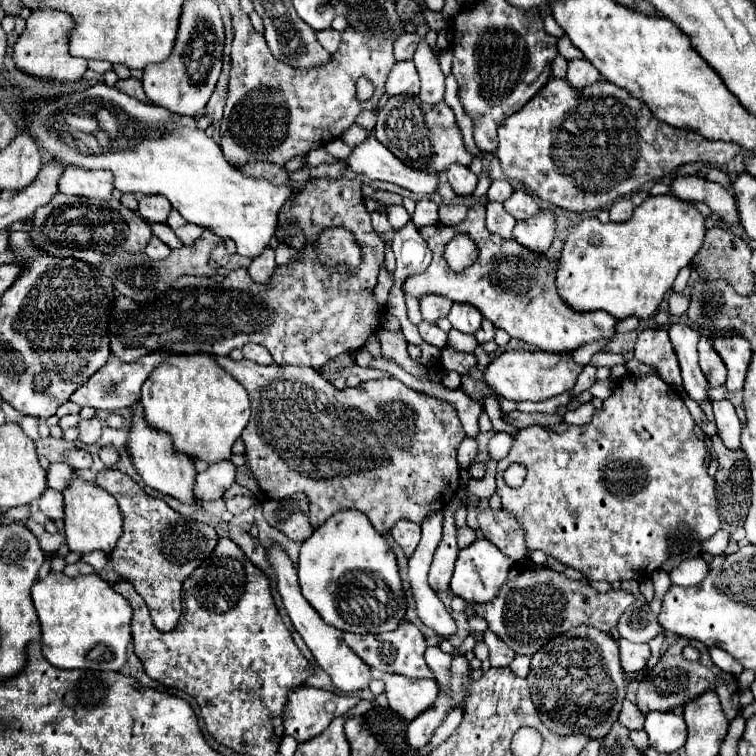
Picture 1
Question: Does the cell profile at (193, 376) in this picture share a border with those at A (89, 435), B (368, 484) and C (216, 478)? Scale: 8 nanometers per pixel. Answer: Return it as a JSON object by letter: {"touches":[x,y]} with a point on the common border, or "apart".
{"A":"apart","B":{"touches":[242,387]},"C":{"touches":[219,461]}}

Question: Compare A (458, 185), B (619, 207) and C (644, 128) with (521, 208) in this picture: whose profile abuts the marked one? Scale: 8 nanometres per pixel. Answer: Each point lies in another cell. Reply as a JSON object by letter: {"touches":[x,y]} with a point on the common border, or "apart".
{"A":"apart","B":"apart","C":{"touches":[532,194]}}

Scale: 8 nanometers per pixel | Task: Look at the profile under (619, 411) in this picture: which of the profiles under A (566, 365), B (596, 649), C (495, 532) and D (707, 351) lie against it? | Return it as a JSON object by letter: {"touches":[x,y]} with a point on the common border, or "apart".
{"A":"apart","B":"apart","C":{"touches":[520,525]},"D":"apart"}

